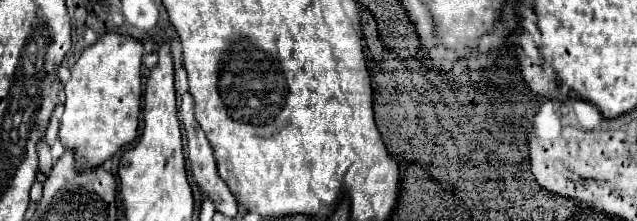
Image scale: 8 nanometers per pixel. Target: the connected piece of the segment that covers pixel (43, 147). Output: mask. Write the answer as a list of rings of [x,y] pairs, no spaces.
[[[41,142],[37,146],[37,150],[39,150],[39,174],[37,174],[37,180],[43,184],[49,178],[49,172],[53,168],[53,158],[51,158],[51,148],[47,146],[47,142]]]

